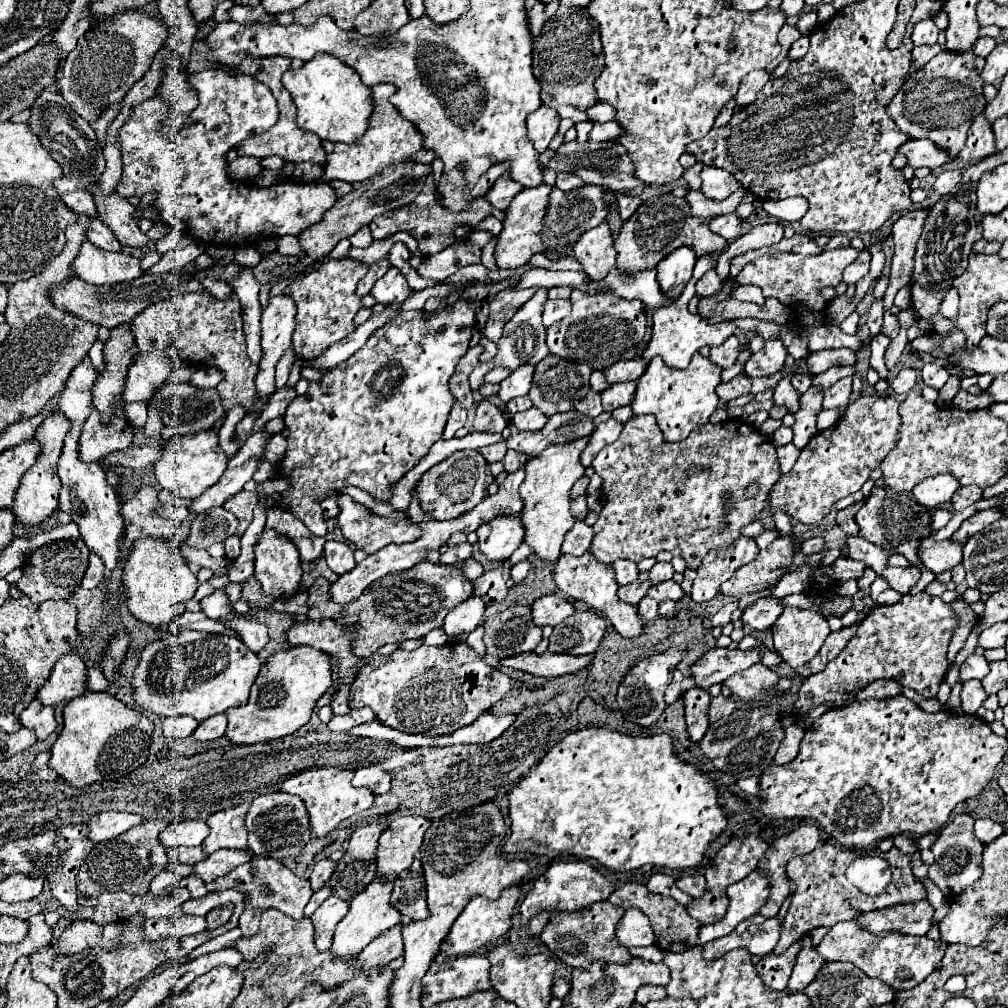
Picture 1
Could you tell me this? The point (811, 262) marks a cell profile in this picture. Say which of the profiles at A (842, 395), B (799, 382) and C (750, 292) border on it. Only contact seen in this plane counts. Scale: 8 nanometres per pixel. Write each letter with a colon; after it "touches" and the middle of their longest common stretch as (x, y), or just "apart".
A: apart
B: apart
C: touches (757, 287)

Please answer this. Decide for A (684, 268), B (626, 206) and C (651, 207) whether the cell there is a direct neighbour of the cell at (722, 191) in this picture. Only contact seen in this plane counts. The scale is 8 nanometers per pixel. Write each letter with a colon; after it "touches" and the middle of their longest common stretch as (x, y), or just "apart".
A: apart
B: apart
C: apart

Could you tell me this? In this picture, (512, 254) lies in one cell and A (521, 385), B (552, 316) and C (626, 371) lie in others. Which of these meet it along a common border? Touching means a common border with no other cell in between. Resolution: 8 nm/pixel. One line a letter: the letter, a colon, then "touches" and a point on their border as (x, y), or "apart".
A: apart
B: apart
C: apart

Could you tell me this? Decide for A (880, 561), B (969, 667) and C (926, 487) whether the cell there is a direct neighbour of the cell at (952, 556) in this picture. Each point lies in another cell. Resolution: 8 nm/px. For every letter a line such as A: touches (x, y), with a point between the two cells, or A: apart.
A: apart
B: apart
C: apart

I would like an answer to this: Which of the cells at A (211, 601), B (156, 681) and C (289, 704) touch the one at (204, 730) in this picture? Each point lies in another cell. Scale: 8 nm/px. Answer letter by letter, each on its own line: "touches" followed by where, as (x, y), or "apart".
A: apart
B: touches (212, 716)
C: touches (227, 723)

